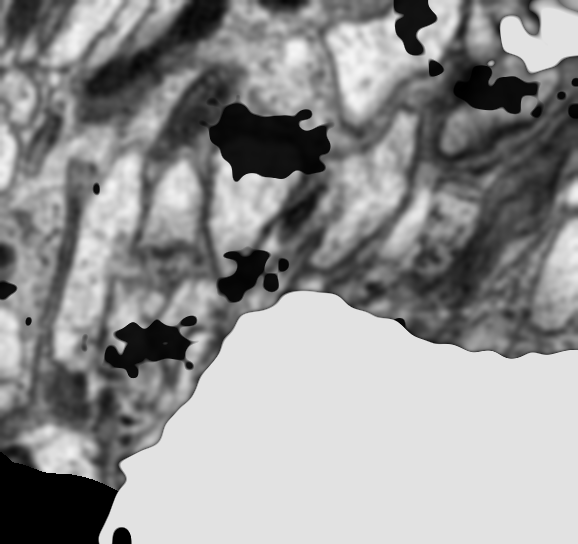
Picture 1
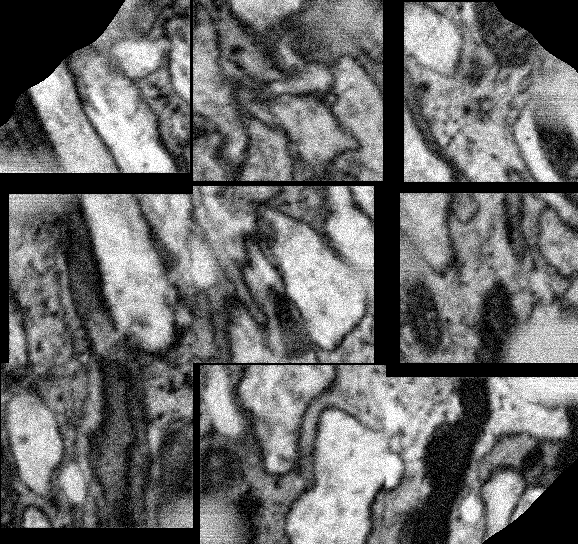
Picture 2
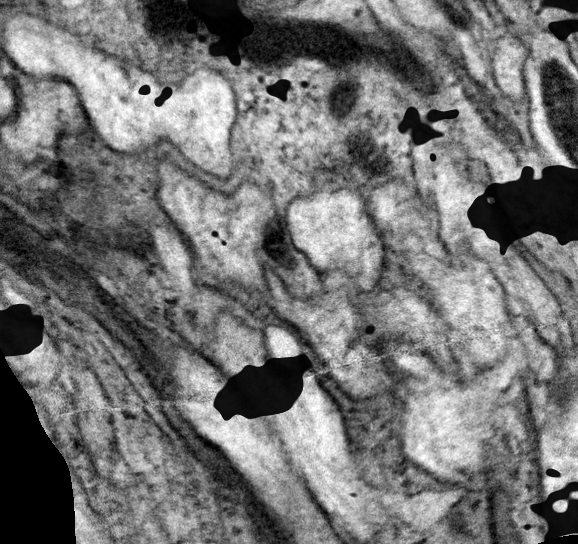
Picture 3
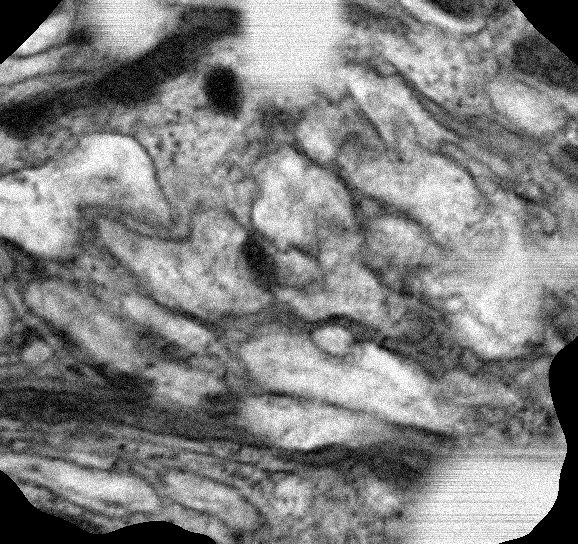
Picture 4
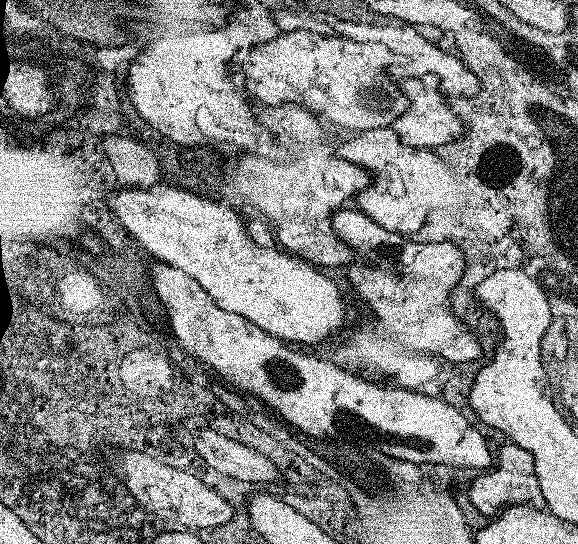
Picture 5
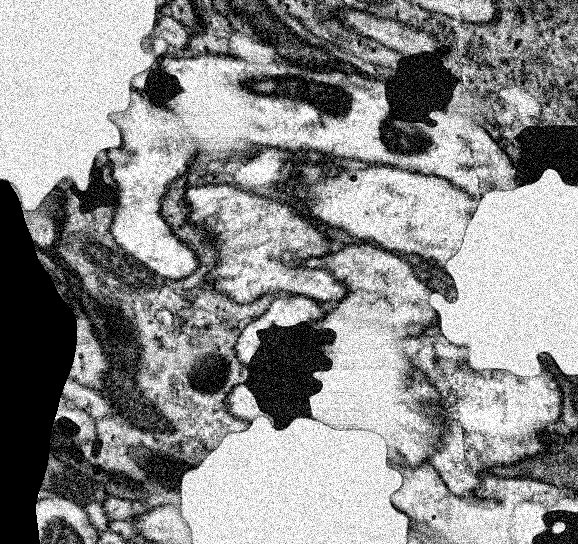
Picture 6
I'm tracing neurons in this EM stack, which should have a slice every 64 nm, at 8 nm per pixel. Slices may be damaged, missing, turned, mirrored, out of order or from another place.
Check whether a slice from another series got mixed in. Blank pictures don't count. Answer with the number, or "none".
none

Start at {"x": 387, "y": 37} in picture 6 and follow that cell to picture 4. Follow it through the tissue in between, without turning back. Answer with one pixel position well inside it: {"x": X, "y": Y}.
{"x": 191, "y": 489}

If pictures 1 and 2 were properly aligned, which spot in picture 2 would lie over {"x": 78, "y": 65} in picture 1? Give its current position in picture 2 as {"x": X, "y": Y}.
{"x": 527, "y": 306}

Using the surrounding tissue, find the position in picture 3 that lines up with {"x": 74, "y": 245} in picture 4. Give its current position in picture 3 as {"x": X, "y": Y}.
{"x": 130, "y": 145}

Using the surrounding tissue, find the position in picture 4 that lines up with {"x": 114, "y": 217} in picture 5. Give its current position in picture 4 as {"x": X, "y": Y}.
{"x": 425, "y": 430}

